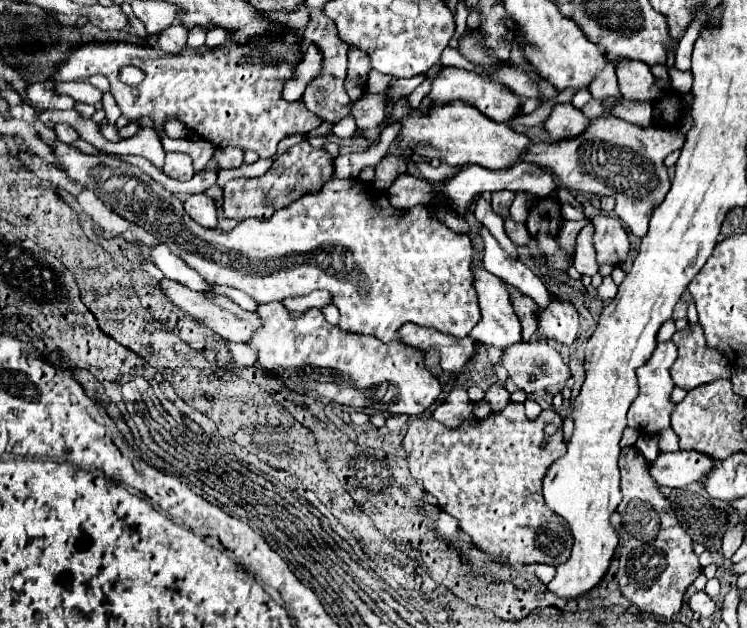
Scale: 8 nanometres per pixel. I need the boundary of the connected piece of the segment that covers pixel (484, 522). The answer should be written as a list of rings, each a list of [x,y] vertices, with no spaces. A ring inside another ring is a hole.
[[[509,402],[505,410],[493,412],[489,418],[479,420],[469,426],[461,426],[459,430],[449,430],[441,422],[428,417],[415,417],[403,438],[403,448],[409,454],[409,470],[413,478],[419,478],[423,490],[433,494],[439,506],[455,516],[461,524],[461,530],[471,536],[473,544],[487,552],[493,560],[511,564],[511,566],[527,566],[527,564],[565,564],[571,556],[573,536],[569,526],[561,516],[545,508],[541,496],[541,484],[549,470],[549,466],[559,460],[567,452],[567,444],[563,442],[561,432],[563,420],[555,410],[543,410],[537,420],[529,420],[525,416],[523,404]],[[555,422],[559,426],[557,434],[545,436],[545,424]],[[543,440],[547,446],[541,448]]]

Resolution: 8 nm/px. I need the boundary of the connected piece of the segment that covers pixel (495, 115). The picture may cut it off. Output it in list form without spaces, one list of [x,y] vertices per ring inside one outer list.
[[[443,68],[439,72],[439,76],[433,80],[429,98],[431,98],[431,104],[449,104],[455,100],[475,104],[477,110],[481,110],[485,116],[489,116],[495,122],[507,122],[507,120],[519,116],[519,112],[521,112],[521,102],[519,102],[517,94],[513,94],[507,86],[503,86],[495,80],[487,80],[475,72],[461,70],[461,68]]]

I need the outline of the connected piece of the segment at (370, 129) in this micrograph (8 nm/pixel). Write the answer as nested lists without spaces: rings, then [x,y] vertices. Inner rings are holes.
[[[379,94],[363,96],[361,100],[357,100],[353,104],[351,114],[353,114],[363,138],[371,144],[377,142],[379,134],[381,134],[381,122],[385,118],[385,110],[381,108],[381,96]]]

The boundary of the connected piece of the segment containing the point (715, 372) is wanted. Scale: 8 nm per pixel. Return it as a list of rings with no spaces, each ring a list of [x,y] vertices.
[[[699,324],[675,332],[671,340],[679,352],[675,364],[671,366],[671,378],[675,386],[693,390],[701,384],[707,384],[709,380],[731,376],[731,368],[725,358],[705,344],[705,336]]]

